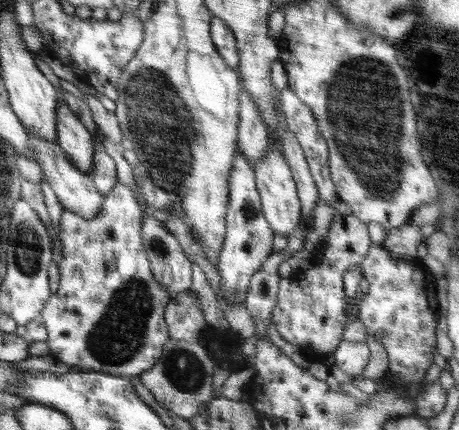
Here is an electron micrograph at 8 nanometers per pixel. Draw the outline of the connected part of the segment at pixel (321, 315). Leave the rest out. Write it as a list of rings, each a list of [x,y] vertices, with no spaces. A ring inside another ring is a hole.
[[[334,213],[332,223],[328,227],[326,247],[322,249],[322,260],[318,264],[320,274],[304,274],[295,272],[290,278],[281,278],[277,302],[272,309],[272,320],[280,335],[289,343],[297,345],[302,352],[306,352],[311,362],[325,362],[330,353],[334,354],[336,347],[343,340],[342,332],[349,322],[346,311],[346,295],[343,290],[343,276],[352,267],[360,266],[372,245],[367,223],[358,220],[354,215]]]

